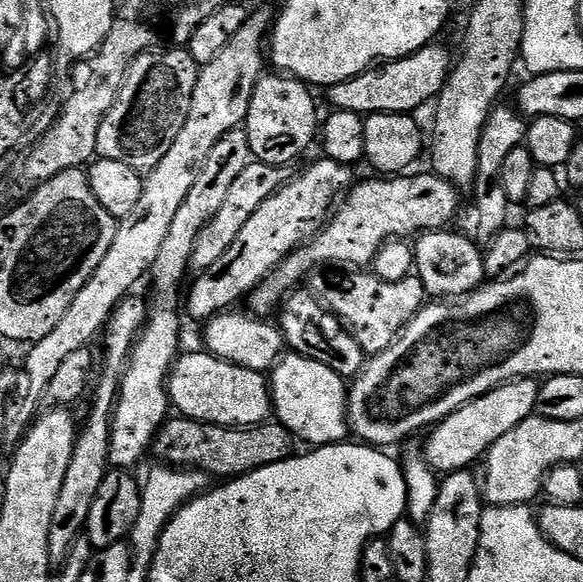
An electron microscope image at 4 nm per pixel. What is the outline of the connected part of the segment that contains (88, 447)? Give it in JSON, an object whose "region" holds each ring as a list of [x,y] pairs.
{"region":[[[138,296],[124,298],[109,317],[105,325],[105,355],[100,355],[99,366],[101,375],[96,375],[95,385],[91,390],[93,403],[89,406],[89,415],[85,422],[80,423],[75,440],[75,448],[71,452],[71,464],[67,464],[67,474],[63,476],[63,488],[59,488],[59,496],[55,500],[55,512],[51,516],[51,525],[47,531],[47,556],[50,563],[60,564],[67,560],[71,544],[83,536],[87,520],[91,516],[91,504],[95,504],[95,495],[99,493],[106,474],[111,467],[109,464],[109,444],[111,428],[113,427],[113,407],[117,404],[117,393],[121,387],[121,377],[129,363],[133,345],[145,327],[147,317],[147,302]]]}

